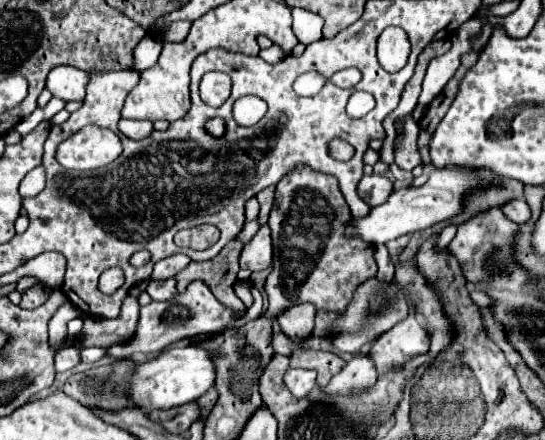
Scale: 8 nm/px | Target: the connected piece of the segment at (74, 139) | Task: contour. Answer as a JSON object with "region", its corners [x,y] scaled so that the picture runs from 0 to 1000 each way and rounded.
{"region":[[[160,286],[116,318],[101,359],[123,386],[174,386],[204,373],[218,350],[222,316],[211,300],[182,286]]]}

